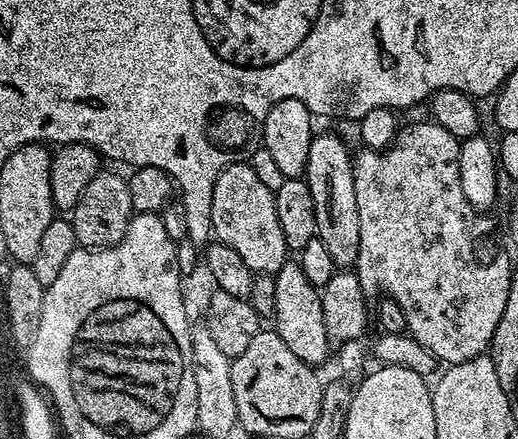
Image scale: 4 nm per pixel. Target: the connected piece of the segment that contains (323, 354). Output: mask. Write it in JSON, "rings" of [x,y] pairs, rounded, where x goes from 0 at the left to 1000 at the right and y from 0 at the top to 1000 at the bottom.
{"rings":[[[552,597],[529,626],[529,754],[541,763],[544,779],[552,779],[552,788],[560,788],[566,806],[583,815],[583,825],[618,834],[633,811],[637,777],[629,761],[629,733],[622,724],[616,663],[598,642],[598,633],[583,624],[577,597]]]}

